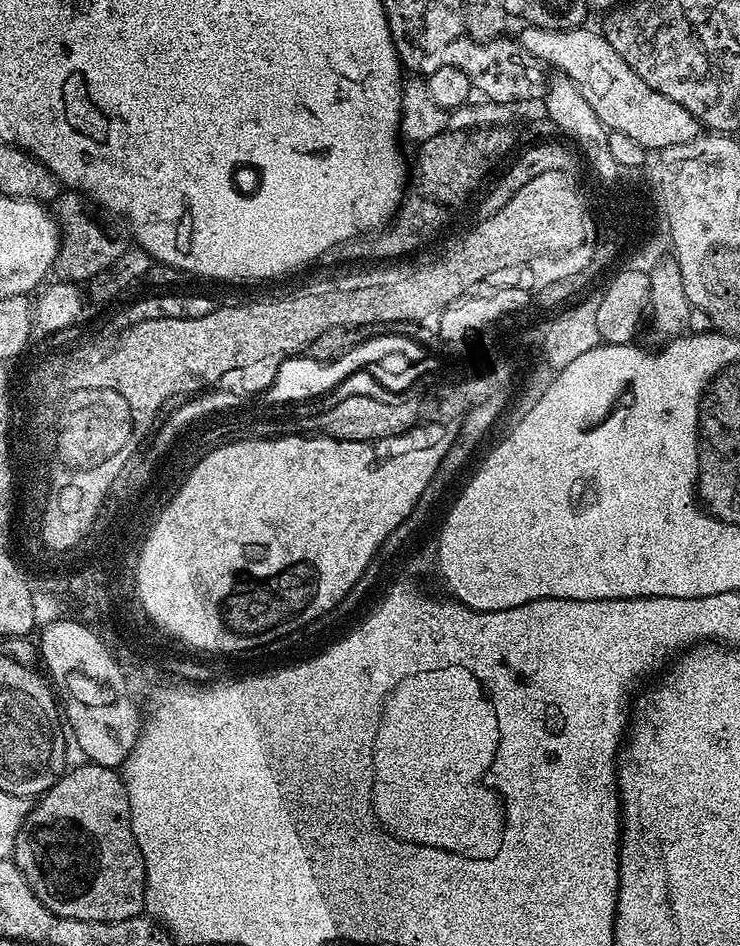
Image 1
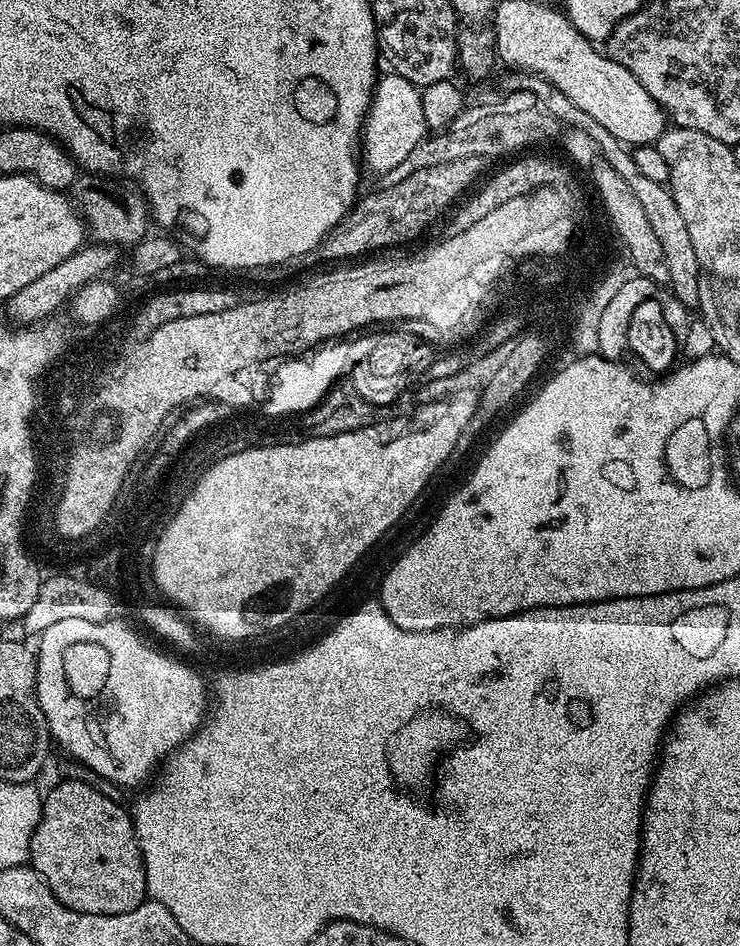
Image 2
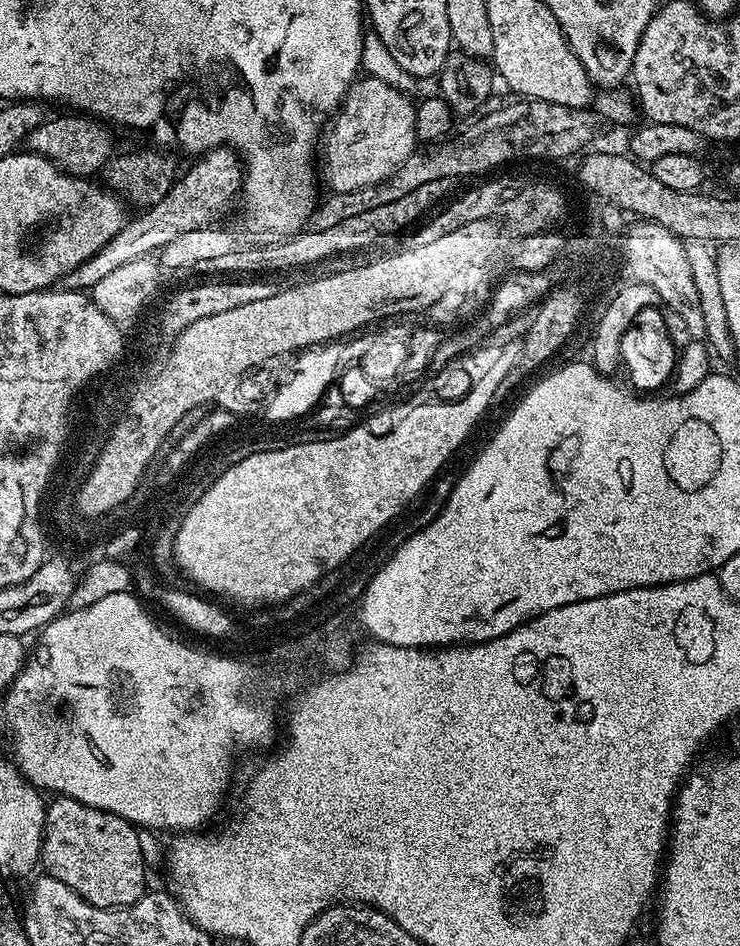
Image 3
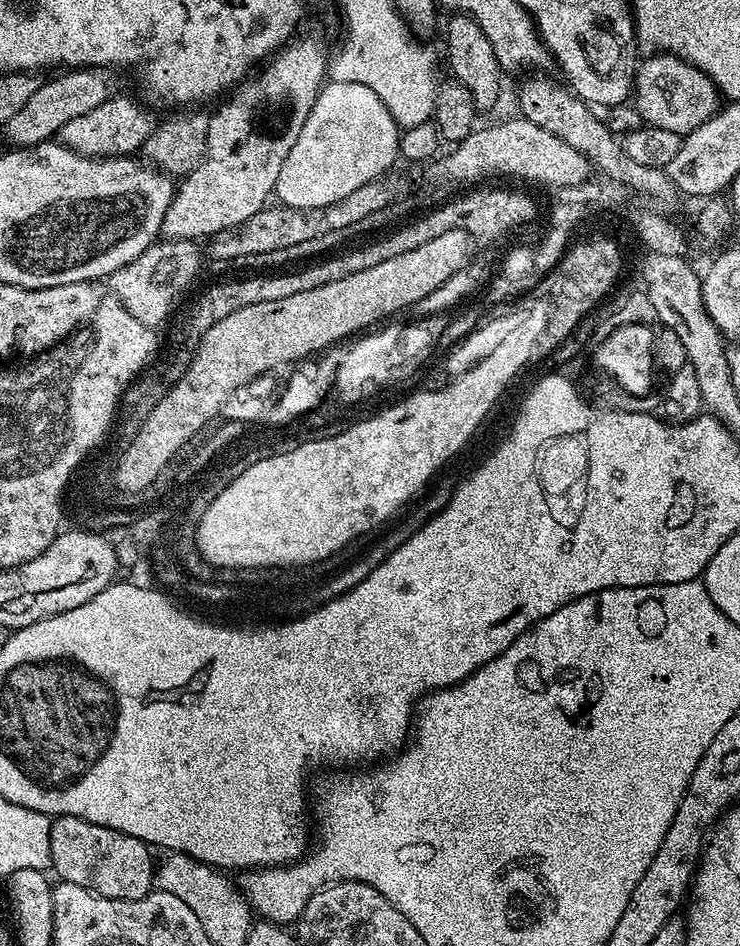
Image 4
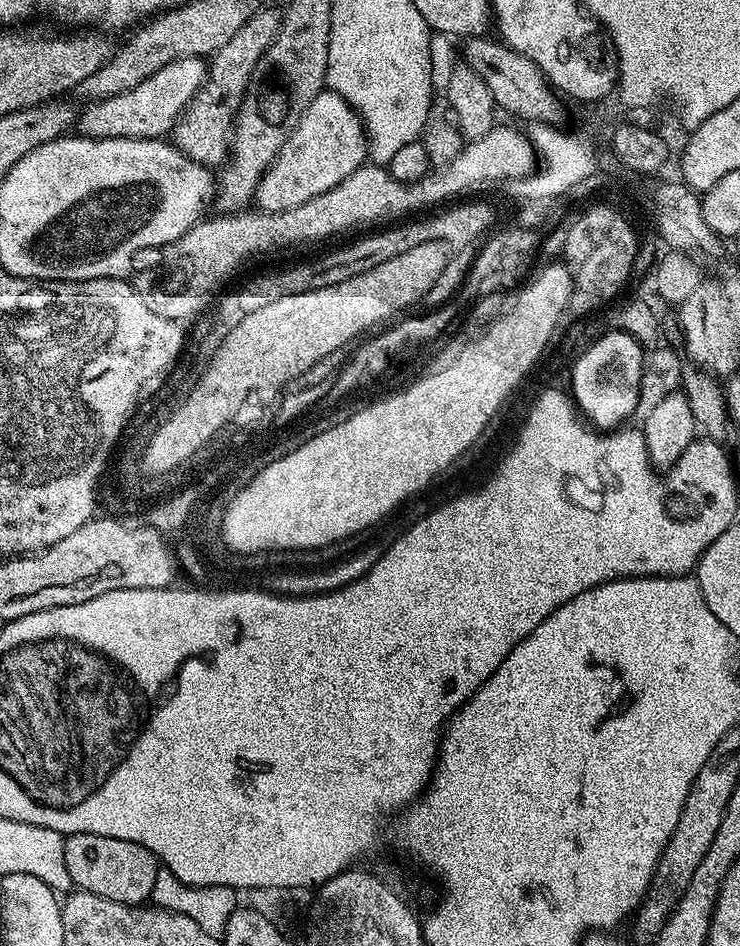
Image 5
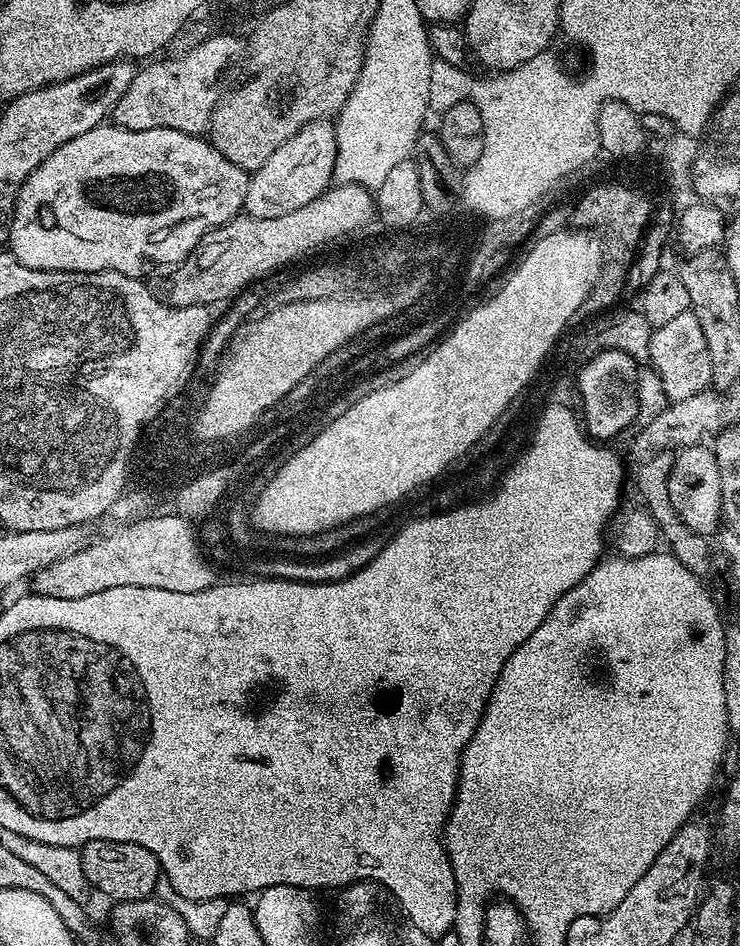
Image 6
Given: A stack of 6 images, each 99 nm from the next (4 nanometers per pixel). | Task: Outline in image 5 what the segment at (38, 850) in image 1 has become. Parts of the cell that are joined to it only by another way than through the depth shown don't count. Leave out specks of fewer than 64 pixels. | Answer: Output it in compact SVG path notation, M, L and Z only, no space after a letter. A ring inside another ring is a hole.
M74 834L64 841L66 870L79 891L98 894L110 902L140 906L151 897L158 869L156 856L146 846L126 838L106 838L106 834Z

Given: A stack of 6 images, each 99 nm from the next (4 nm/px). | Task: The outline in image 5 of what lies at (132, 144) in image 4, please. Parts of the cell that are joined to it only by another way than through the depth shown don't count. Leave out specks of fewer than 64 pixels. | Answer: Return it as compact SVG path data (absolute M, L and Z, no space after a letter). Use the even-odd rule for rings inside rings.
M199 56L194 58L182 58L170 62L170 66L162 66L162 70L158 70L156 74L150 74L150 78L146 78L146 82L138 82L138 86L134 86L134 90L126 90L122 94L114 94L105 100L93 100L87 105L85 112L81 111L74 121L74 128L81 136L88 136L91 140L113 140L114 138L130 138L131 140L158 140L167 137L172 131L172 127L180 120L180 115L188 109L188 103L194 98L194 94L200 89L208 75L208 64Z

